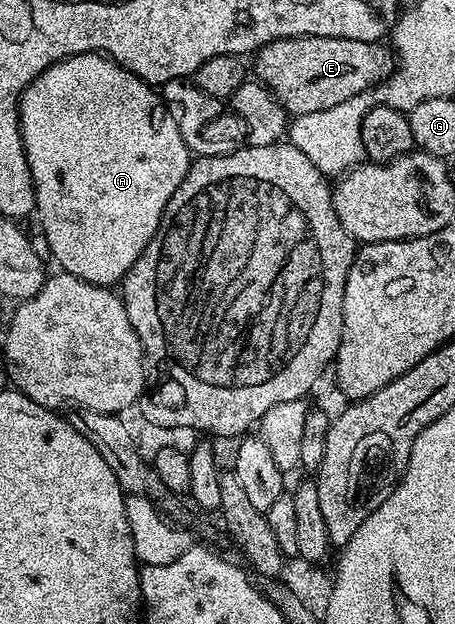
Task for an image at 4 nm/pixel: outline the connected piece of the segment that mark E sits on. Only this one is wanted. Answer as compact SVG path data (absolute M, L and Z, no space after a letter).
M285 37L273 41L257 50L252 61L252 73L275 99L281 103L287 114L299 117L312 115L312 111L328 111L336 103L344 103L356 95L373 90L386 80L395 68L396 61L389 48L377 41L357 41L356 39L336 39L335 37Z

